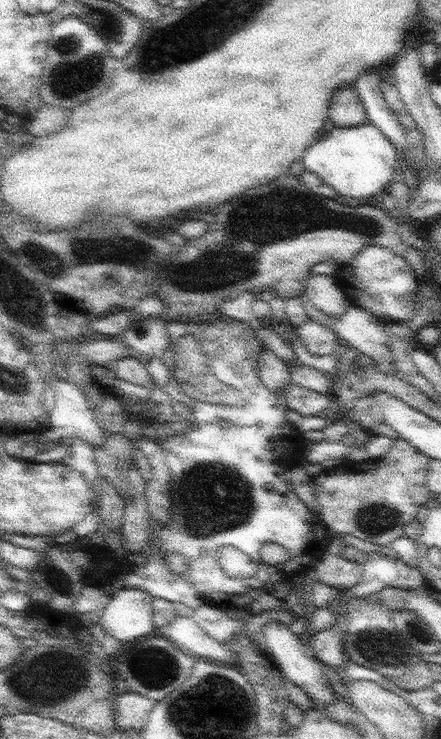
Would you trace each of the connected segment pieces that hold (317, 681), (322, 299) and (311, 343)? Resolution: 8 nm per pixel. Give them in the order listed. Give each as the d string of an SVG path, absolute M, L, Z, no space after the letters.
M270 622L264 626L264 636L268 648L272 652L274 662L281 673L287 676L296 686L300 686L314 702L314 708L320 708L322 705L334 703L335 692L325 674L322 661L316 659L314 651L310 649L308 644L304 644L299 636L299 628L295 625L287 626L280 622Z
M312 273L304 291L312 304L330 317L342 315L351 305L344 291L335 282L334 274Z
M308 319L297 331L298 337L308 348L309 353L315 354L315 356L338 353L343 348L338 334L329 323L321 324Z

